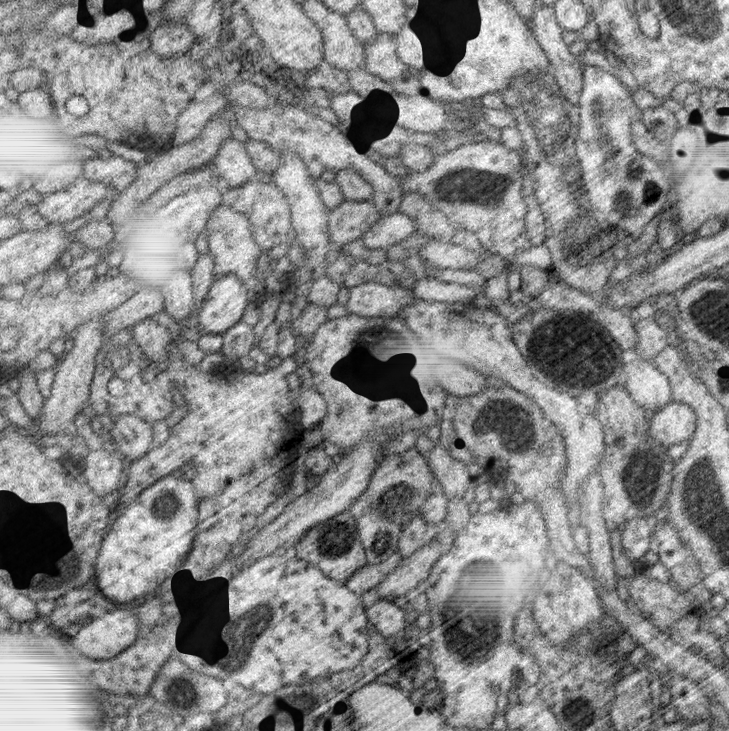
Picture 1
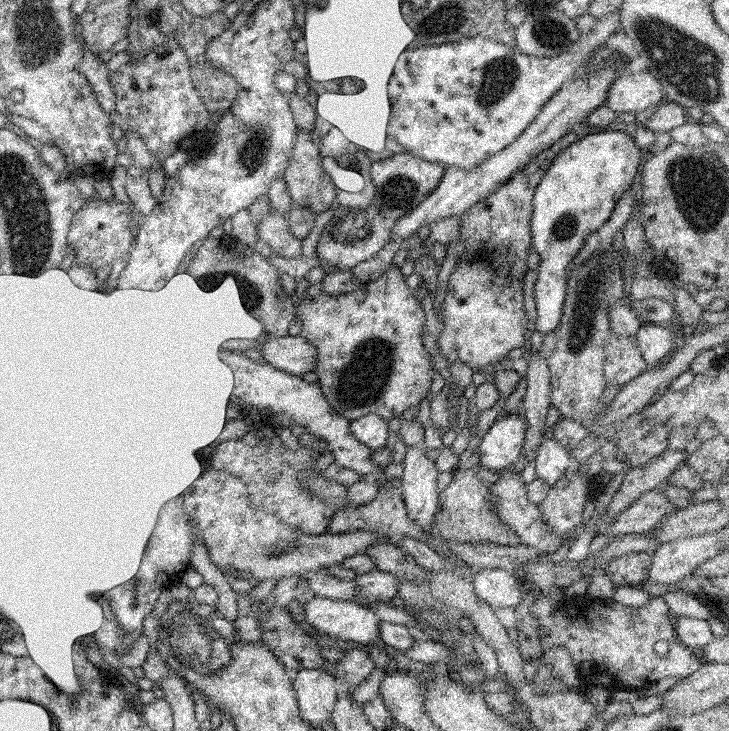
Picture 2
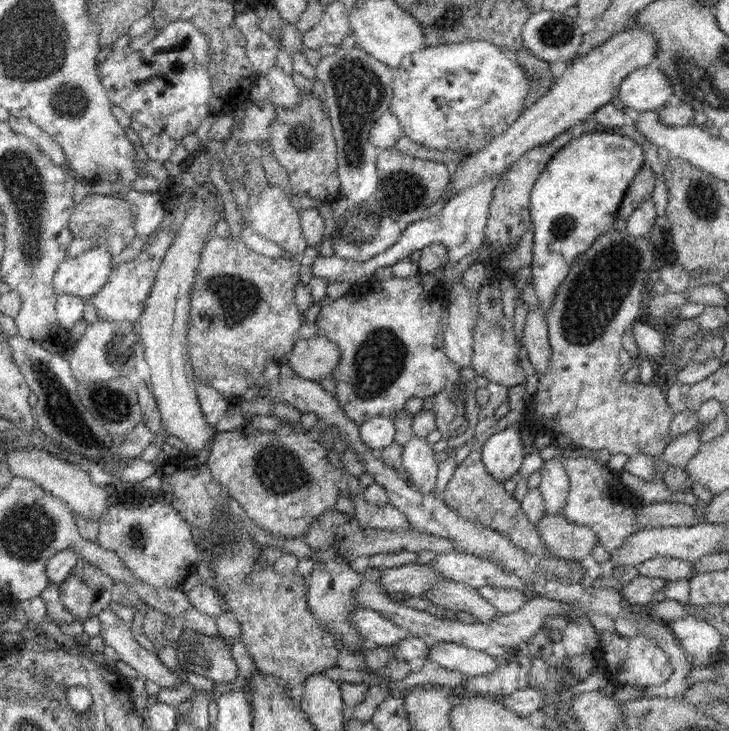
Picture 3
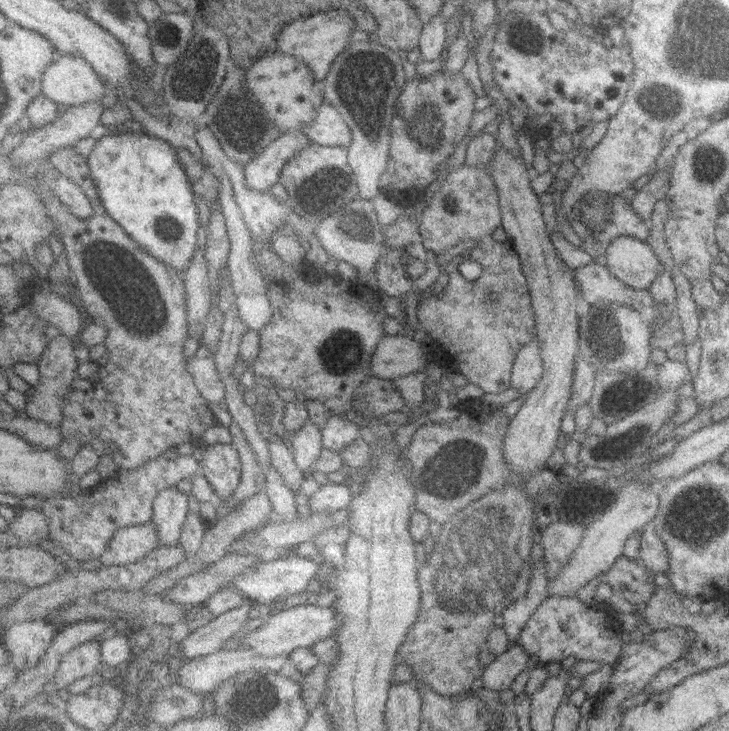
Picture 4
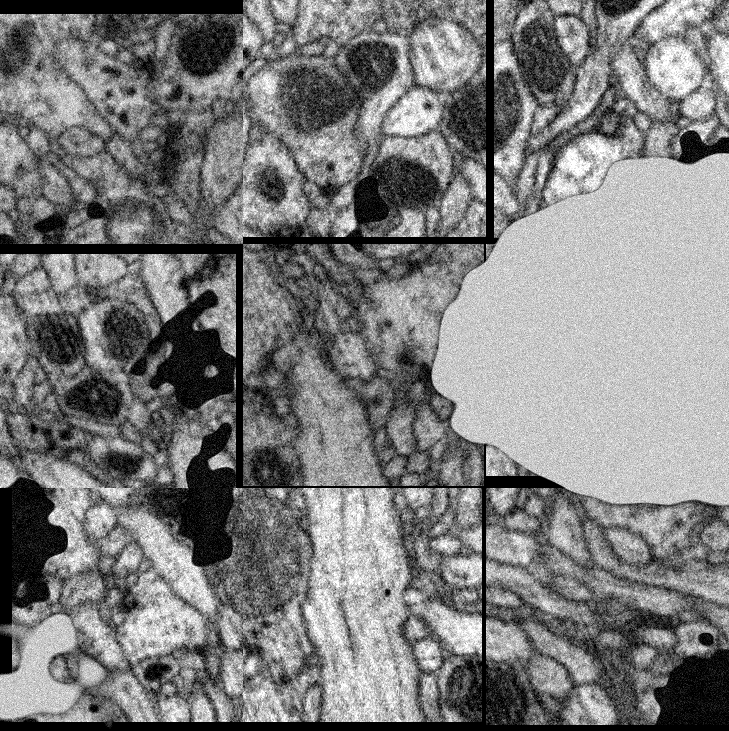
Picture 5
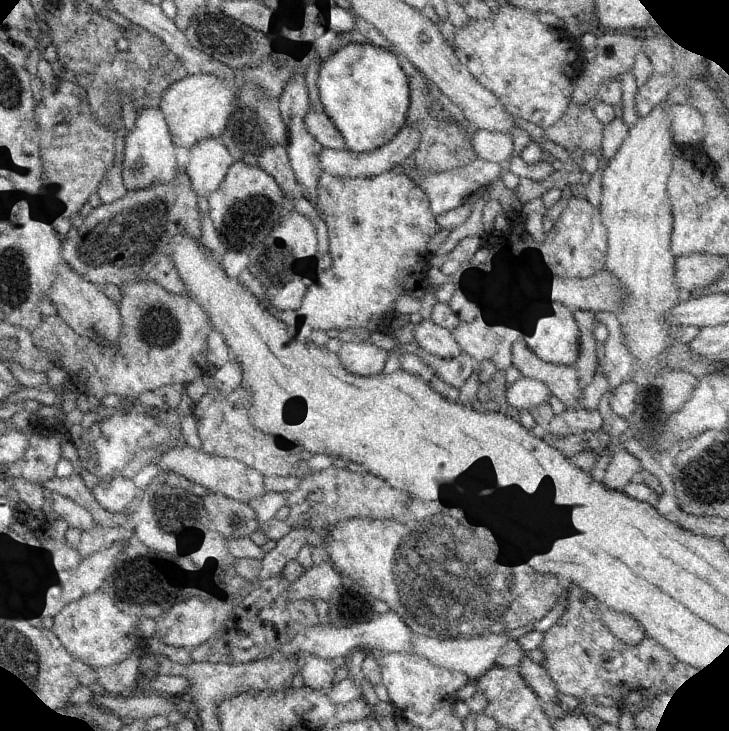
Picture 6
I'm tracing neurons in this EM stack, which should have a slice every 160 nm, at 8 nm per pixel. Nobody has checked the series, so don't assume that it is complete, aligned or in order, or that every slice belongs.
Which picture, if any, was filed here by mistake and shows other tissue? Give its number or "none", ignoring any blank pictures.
none

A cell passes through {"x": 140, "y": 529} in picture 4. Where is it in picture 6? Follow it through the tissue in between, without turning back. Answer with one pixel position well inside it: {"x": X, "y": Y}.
{"x": 702, "y": 269}

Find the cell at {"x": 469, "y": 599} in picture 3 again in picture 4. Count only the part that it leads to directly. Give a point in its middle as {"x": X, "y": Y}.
{"x": 211, "y": 638}

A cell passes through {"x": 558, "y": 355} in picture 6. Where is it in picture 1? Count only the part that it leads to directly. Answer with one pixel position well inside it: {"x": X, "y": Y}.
{"x": 222, "y": 308}

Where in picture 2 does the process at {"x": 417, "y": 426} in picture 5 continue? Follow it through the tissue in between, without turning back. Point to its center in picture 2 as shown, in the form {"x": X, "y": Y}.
{"x": 419, "y": 473}

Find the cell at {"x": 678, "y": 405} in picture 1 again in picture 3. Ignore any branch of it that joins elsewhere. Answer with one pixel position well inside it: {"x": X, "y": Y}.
{"x": 84, "y": 276}

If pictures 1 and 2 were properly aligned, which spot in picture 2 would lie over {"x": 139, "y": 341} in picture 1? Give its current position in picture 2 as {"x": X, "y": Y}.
{"x": 590, "y": 392}

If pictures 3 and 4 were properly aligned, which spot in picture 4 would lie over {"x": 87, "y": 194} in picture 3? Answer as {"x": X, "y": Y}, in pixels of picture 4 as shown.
{"x": 641, "y": 194}

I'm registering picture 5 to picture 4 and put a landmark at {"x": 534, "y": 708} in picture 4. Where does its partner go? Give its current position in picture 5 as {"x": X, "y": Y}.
{"x": 206, "y": 699}

